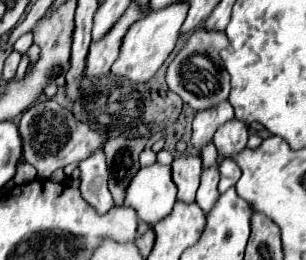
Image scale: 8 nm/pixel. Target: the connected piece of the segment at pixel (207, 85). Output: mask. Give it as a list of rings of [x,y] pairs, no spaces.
[[[197,29],[197,31],[193,31],[189,35],[183,49],[179,49],[177,55],[169,61],[167,73],[165,73],[167,87],[173,93],[177,93],[183,99],[183,103],[187,103],[191,109],[203,111],[203,109],[215,107],[217,103],[221,103],[221,101],[225,101],[229,97],[229,91],[231,91],[229,79],[231,77],[223,69],[223,61],[219,57],[219,51],[223,47],[227,47],[227,45],[229,45],[229,41],[227,41],[225,33]]]

